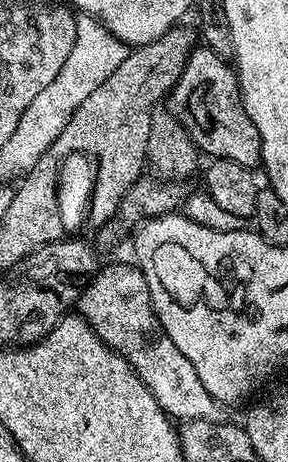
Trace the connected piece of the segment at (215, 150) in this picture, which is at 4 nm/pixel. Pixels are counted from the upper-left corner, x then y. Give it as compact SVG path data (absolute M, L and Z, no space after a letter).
M202 44L195 48L184 64L184 72L176 80L168 95L168 107L180 125L187 130L188 136L203 155L210 158L227 158L241 166L257 167L262 161L262 141L256 124L246 115L242 106L242 93L238 87L238 75L235 67L225 58L221 58L210 47Z

